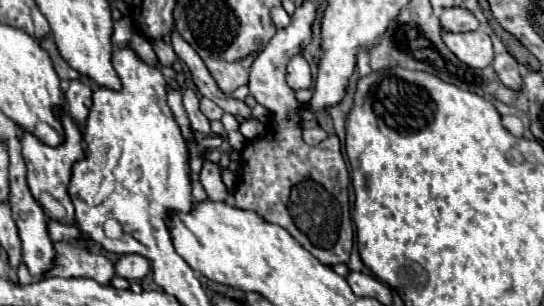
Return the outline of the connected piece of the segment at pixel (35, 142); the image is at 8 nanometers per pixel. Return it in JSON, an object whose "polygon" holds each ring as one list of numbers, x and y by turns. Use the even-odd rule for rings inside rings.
{"polygon":[[54,108,54,110,56,110,56,118,62,122,62,128,64,128,62,144,60,146,48,146,40,138,36,138,32,132,22,132,22,136,20,136,22,156,24,156,24,162,28,166,28,176,26,178,28,178,28,186,30,186,32,196,38,200,42,190,50,192,66,208,64,222,72,224,74,208,72,208,72,202,70,202,70,196,68,196,68,182,70,182,72,164,82,158,82,134,78,130,78,126,72,122,72,118,62,108]]}

